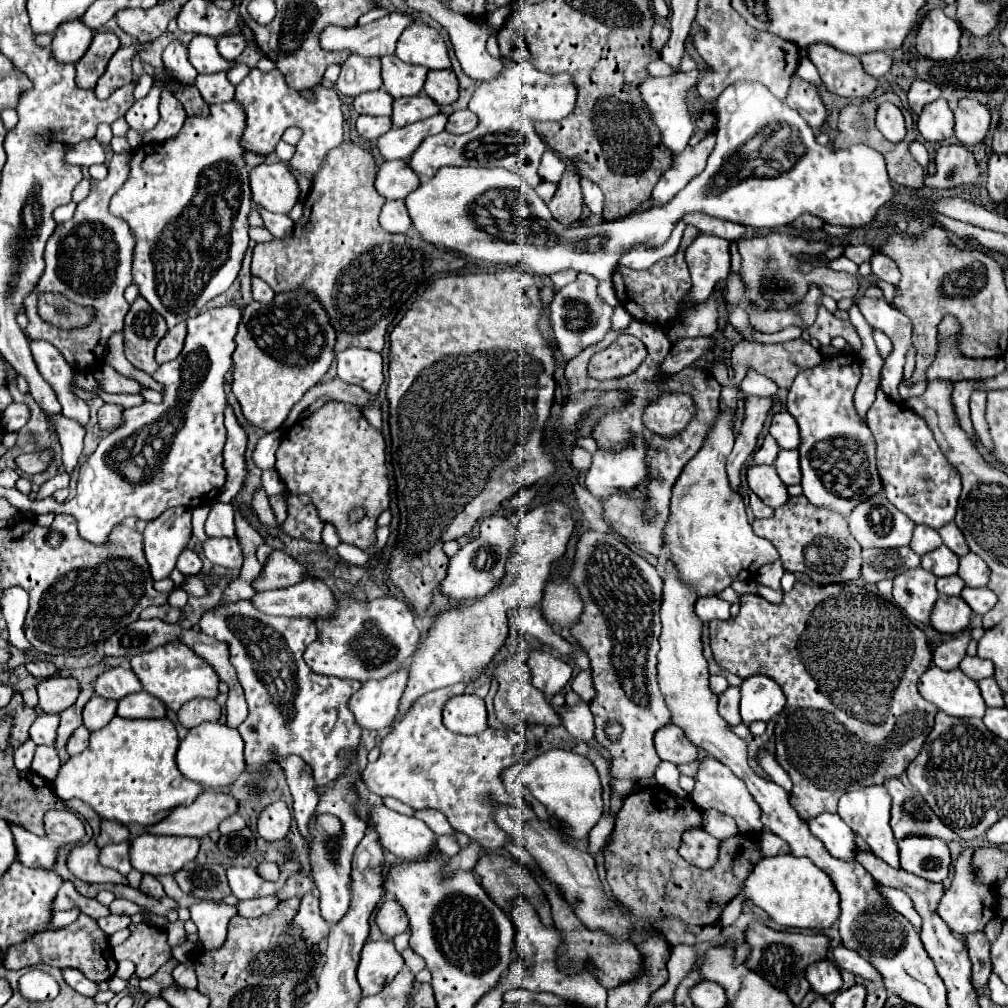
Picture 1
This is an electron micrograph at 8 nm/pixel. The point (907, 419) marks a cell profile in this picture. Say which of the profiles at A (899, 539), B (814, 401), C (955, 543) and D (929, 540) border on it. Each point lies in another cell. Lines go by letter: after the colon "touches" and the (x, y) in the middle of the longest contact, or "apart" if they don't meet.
A: touches (897, 508)
B: touches (875, 455)
C: touches (945, 524)
D: touches (927, 525)

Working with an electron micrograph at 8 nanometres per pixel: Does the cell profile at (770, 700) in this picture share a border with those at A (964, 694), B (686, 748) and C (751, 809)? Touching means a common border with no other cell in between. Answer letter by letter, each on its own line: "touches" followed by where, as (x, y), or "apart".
A: apart
B: apart
C: apart

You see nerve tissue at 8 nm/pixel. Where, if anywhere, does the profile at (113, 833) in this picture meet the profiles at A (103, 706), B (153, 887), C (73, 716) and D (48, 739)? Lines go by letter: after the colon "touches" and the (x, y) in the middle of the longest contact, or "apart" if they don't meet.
A: apart
B: apart
C: apart
D: apart

